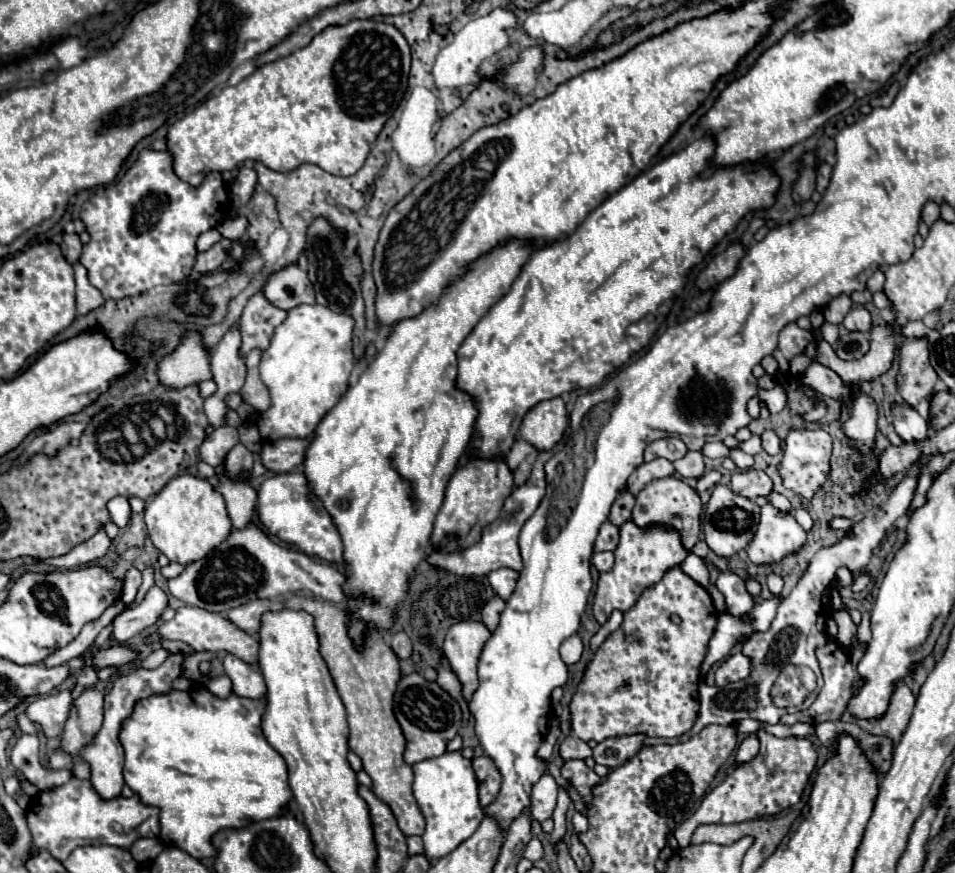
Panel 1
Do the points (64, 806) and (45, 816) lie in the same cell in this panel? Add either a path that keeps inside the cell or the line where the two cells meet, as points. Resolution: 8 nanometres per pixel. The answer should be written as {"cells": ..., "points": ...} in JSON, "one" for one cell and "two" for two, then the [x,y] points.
{"cells":"one","points":[[52,811]]}

